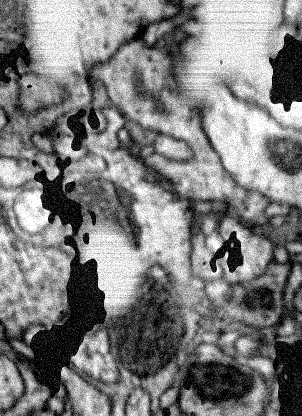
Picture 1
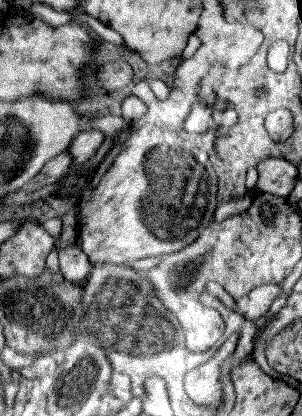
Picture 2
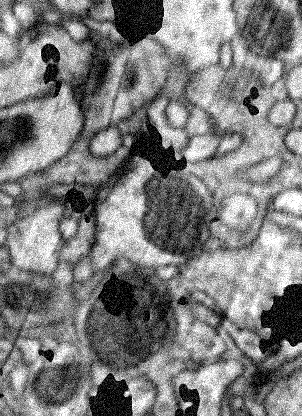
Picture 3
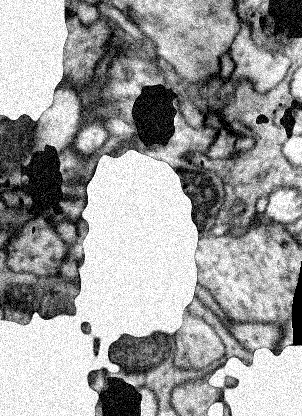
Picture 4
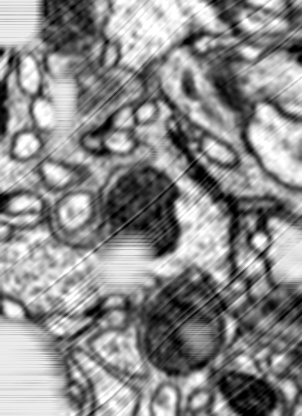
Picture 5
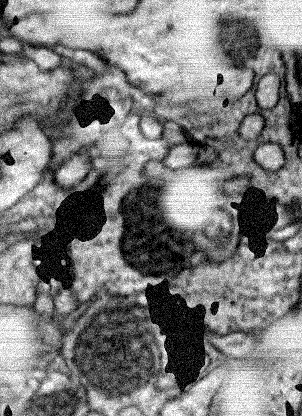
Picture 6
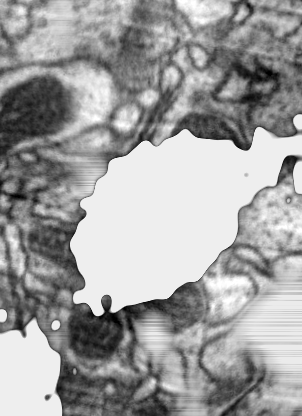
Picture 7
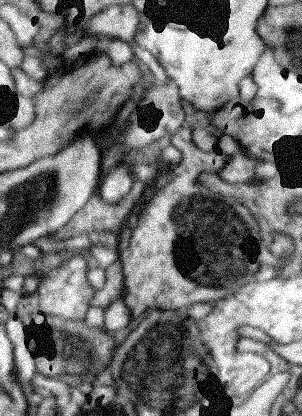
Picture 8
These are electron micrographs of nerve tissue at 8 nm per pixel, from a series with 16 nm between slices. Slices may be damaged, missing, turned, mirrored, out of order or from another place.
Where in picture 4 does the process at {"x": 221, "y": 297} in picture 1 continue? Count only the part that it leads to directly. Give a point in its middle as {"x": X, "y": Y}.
{"x": 69, "y": 272}

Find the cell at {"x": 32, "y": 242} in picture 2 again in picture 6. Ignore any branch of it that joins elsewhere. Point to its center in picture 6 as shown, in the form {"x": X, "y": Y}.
{"x": 12, "y": 280}

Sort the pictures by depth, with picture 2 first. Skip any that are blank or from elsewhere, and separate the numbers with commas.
2, 7, 4, 8, 6, 3, 5, 1

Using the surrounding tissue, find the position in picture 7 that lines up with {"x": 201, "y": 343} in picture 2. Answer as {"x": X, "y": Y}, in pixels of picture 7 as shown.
{"x": 226, "y": 311}

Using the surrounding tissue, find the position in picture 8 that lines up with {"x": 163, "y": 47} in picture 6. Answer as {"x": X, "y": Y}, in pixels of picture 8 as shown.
{"x": 219, "y": 63}

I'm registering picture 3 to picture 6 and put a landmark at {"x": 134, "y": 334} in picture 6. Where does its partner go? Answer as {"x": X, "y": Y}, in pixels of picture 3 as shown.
{"x": 149, "y": 305}

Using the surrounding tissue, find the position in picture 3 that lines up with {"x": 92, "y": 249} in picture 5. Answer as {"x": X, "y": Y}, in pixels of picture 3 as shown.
{"x": 217, "y": 251}

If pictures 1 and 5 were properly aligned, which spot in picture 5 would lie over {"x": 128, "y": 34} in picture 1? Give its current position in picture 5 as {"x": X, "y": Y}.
{"x": 180, "y": 36}

